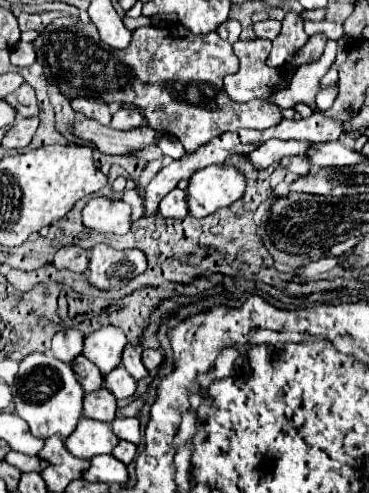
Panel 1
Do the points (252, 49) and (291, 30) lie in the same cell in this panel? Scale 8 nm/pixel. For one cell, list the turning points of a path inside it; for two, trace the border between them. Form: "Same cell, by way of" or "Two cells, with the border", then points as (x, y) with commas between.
Two cells, with the border (271, 41), (271, 52), (269, 53), (269, 55), (267, 55), (267, 65), (271, 66), (272, 68), (286, 66)

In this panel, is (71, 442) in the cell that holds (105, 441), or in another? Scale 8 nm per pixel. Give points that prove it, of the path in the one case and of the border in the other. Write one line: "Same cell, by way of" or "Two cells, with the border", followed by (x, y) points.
Same cell, by way of (85, 447)

